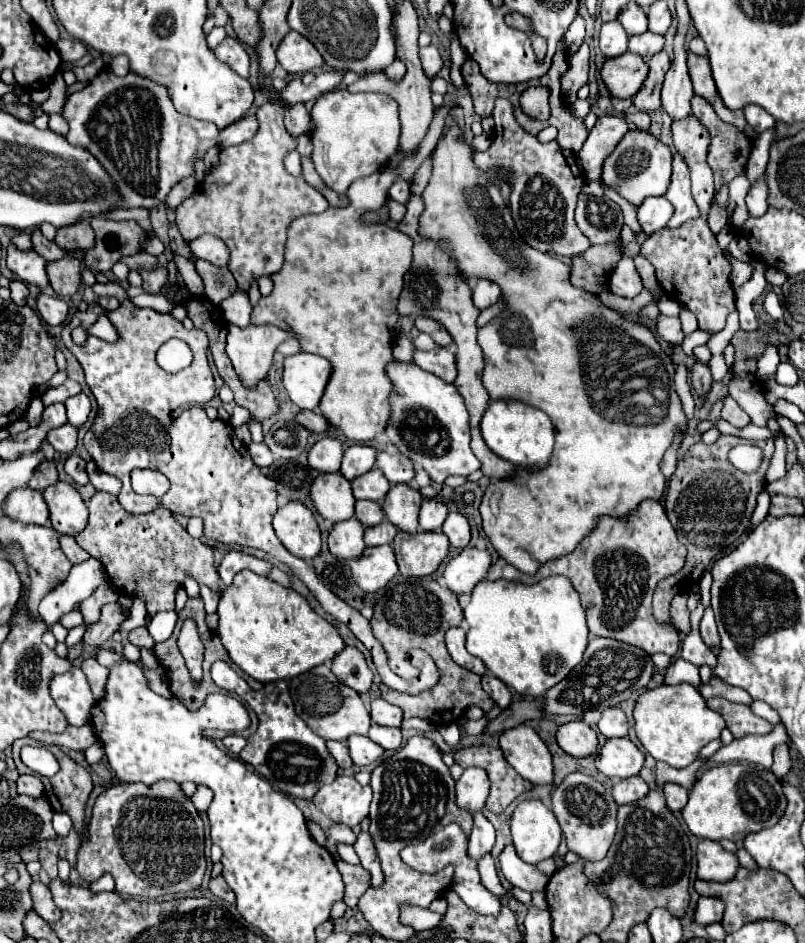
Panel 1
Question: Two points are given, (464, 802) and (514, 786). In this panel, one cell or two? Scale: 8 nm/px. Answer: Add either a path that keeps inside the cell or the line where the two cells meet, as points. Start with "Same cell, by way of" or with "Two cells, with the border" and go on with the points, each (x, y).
Two cells, with the border (464, 769), (469, 769), (472, 767), (482, 768), (488, 774), (488, 779), (490, 780), (490, 794), (487, 798), (486, 809)

